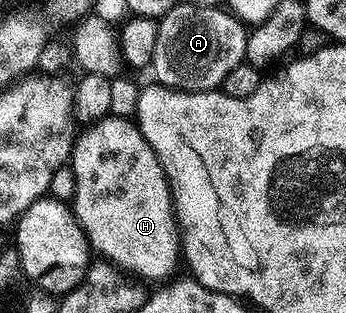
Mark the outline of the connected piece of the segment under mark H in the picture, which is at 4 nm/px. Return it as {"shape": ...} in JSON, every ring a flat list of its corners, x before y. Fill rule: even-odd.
{"shape":[[106,116,98,119,92,124,84,127,85,131,76,135,73,152,71,155,71,169,73,175,77,177,77,191,71,203,71,209,75,217,79,220,83,228,90,247,94,251,97,250,102,259,112,262,115,266,130,272,132,275,138,276,140,279,145,278,161,278,157,280,165,280,174,273,177,262,179,266,179,251,181,249,181,240,177,229,177,217,173,215,173,195,169,192,169,178,163,172,163,168,159,164,159,160,155,156,155,152,151,148,151,144,147,144,147,140,141,135,141,127,136,121,127,118,115,118]]}

